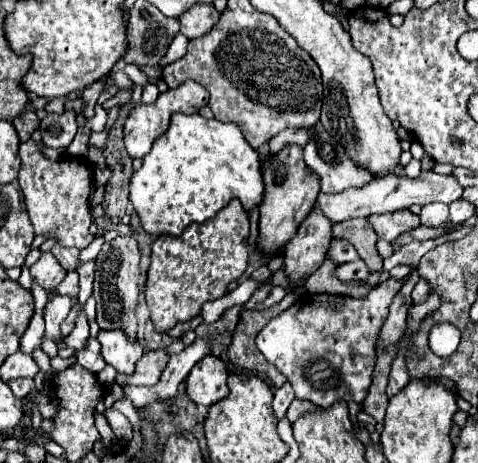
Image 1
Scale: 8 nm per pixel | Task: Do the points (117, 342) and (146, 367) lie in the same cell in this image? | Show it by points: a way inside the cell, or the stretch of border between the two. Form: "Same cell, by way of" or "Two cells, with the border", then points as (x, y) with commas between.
Two cells, with the border (119, 375), (133, 375), (137, 362), (143, 357), (144, 353)

